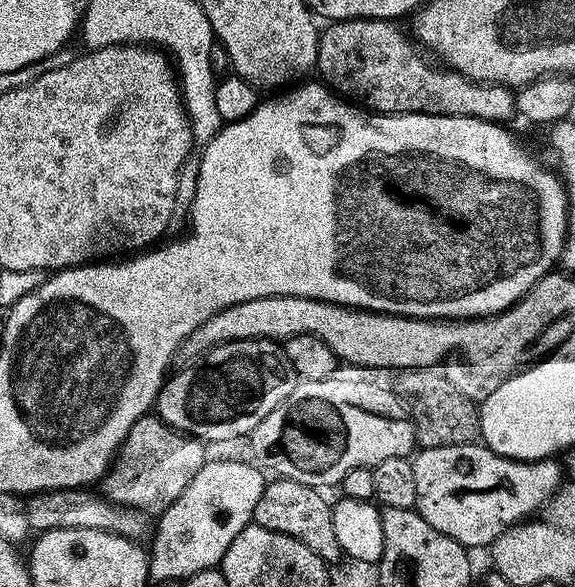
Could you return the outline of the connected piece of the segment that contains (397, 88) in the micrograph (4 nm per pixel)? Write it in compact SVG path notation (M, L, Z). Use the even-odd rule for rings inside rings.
M368 18L326 23L317 38L316 75L321 75L318 77L332 91L373 114L424 112L434 116L474 116L494 122L514 117L515 96L506 85L479 84L448 66L436 68L429 64L426 53L419 52L418 45L395 25Z

